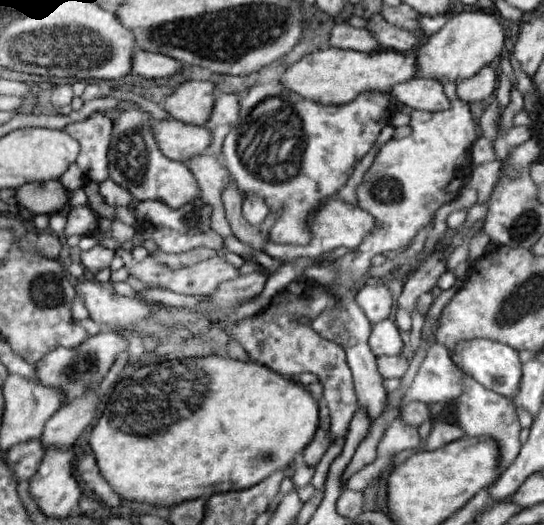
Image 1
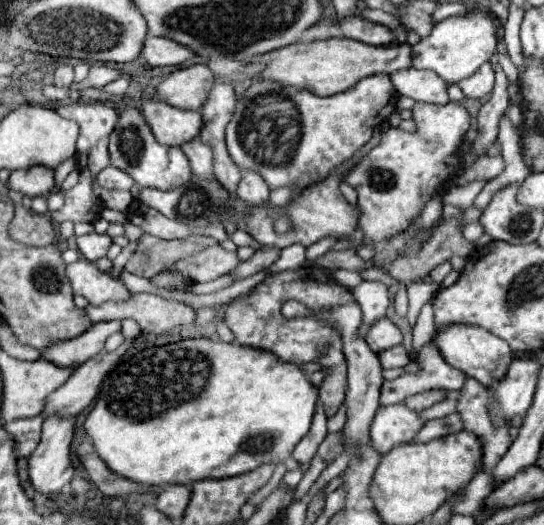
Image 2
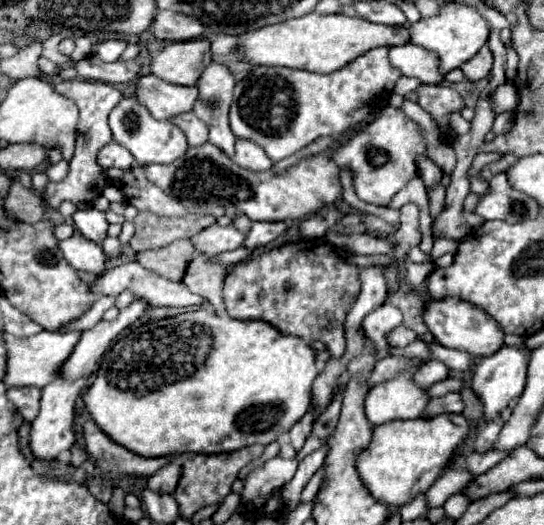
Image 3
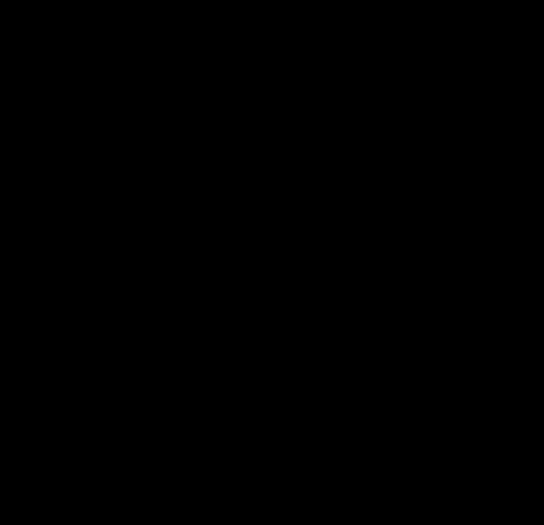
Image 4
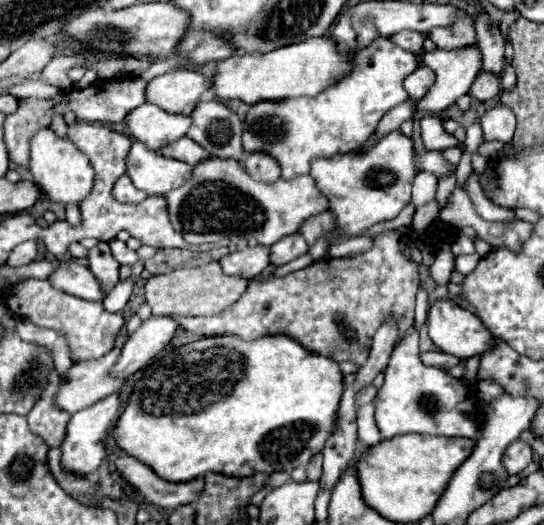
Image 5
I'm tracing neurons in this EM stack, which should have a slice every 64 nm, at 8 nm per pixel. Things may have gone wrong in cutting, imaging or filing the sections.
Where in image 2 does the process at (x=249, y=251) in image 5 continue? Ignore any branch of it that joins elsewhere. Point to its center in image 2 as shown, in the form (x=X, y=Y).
(x=213, y=262)

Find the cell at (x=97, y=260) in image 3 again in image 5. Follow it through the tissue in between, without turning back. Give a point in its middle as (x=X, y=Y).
(x=78, y=282)

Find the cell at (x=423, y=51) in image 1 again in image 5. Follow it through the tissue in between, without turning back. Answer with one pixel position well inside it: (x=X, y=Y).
(x=455, y=71)

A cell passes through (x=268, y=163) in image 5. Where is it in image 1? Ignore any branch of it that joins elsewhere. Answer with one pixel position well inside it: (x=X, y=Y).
(x=254, y=211)

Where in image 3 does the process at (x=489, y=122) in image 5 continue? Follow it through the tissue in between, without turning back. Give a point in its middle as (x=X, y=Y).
(x=505, y=99)

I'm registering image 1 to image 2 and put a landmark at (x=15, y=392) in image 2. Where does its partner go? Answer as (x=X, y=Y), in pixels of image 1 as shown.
(x=21, y=409)

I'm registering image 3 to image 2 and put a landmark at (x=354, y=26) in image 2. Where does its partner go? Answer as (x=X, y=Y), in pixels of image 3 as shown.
(x=356, y=4)

